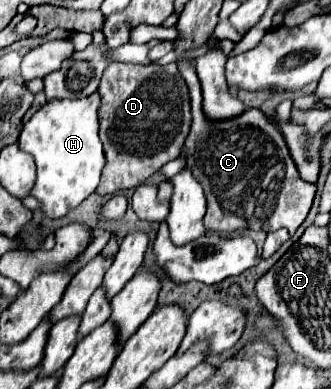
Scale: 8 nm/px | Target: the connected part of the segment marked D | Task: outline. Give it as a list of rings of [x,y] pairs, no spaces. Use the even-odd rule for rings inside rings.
[[[112,63],[102,73],[102,81],[98,87],[100,93],[100,141],[104,145],[106,165],[100,177],[100,185],[96,189],[98,195],[112,195],[122,189],[132,189],[142,185],[148,177],[160,171],[162,165],[176,159],[182,151],[184,137],[188,135],[192,113],[190,113],[190,97],[186,81],[182,79],[176,63],[170,65],[152,65],[140,67],[132,63]]]

